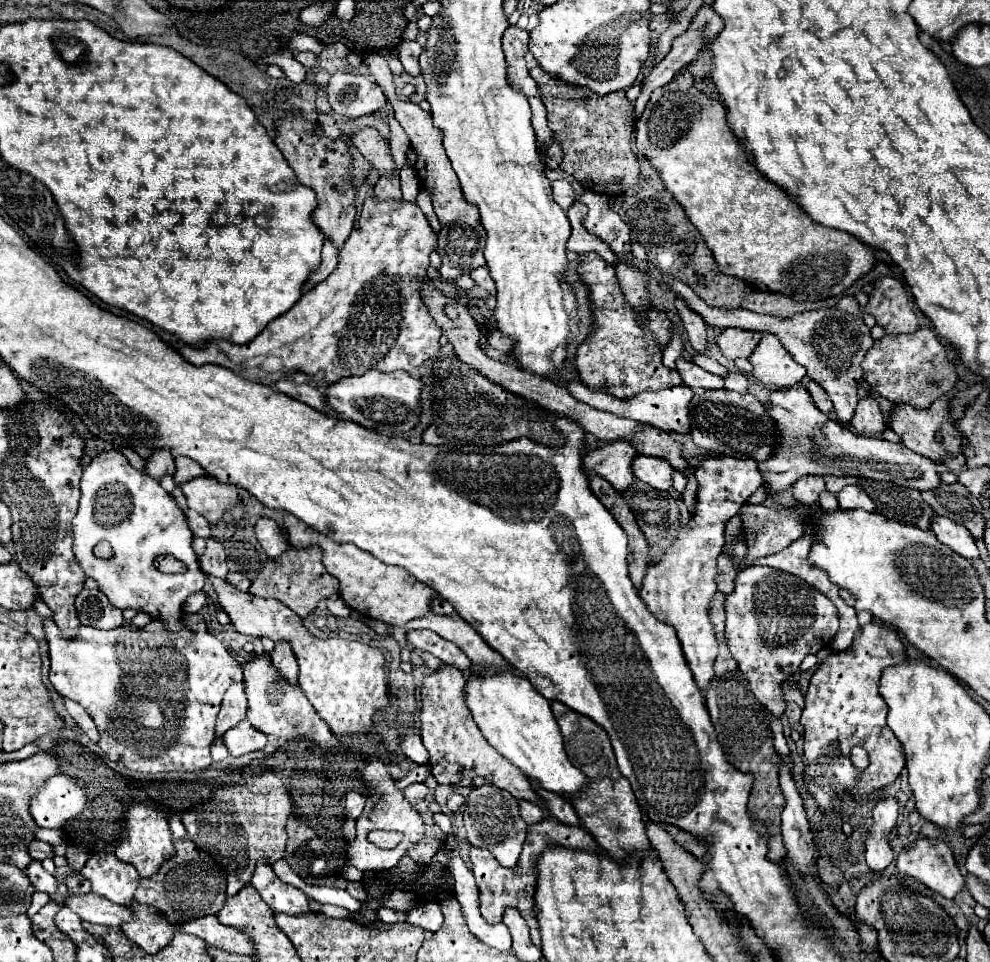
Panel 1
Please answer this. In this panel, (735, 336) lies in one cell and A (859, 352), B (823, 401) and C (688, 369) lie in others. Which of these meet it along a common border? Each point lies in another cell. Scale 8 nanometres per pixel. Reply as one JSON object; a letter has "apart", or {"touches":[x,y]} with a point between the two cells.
{"A":{"touches":[743,328]},"B":"apart","C":"apart"}

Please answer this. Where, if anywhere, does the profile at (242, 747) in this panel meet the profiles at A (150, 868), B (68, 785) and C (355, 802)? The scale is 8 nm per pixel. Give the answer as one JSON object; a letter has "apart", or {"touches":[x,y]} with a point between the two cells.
{"A":"apart","B":"apart","C":"apart"}

